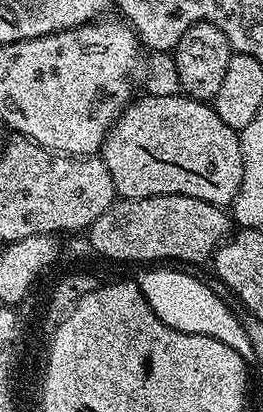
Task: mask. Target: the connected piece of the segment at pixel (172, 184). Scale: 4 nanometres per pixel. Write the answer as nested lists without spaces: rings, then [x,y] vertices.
[[[150,97],[125,106],[105,137],[103,160],[121,199],[187,195],[212,205],[232,206],[243,183],[243,151],[238,130],[227,127],[212,104],[193,97]]]

